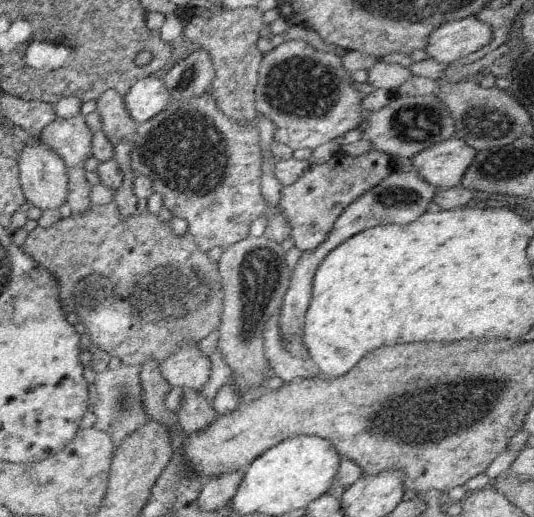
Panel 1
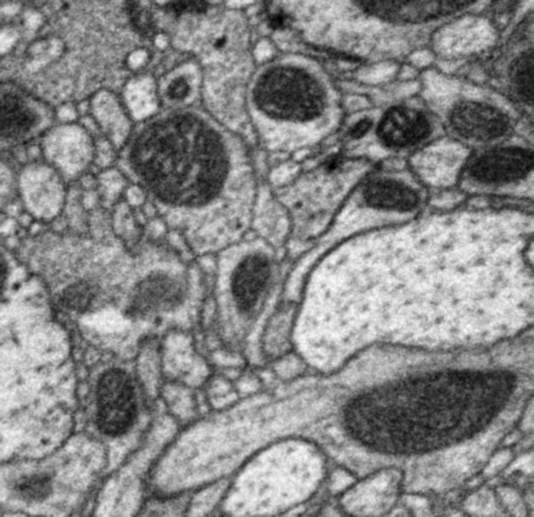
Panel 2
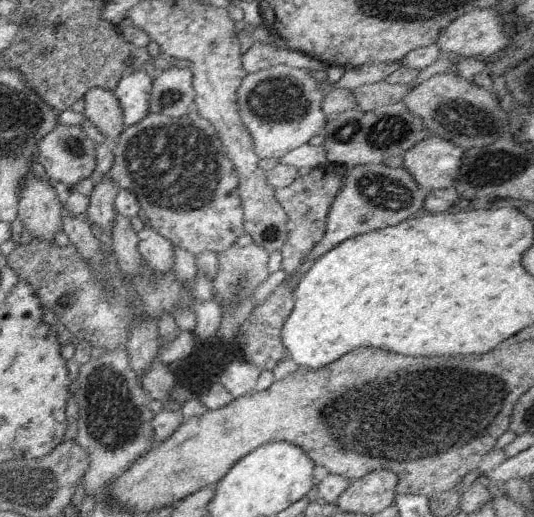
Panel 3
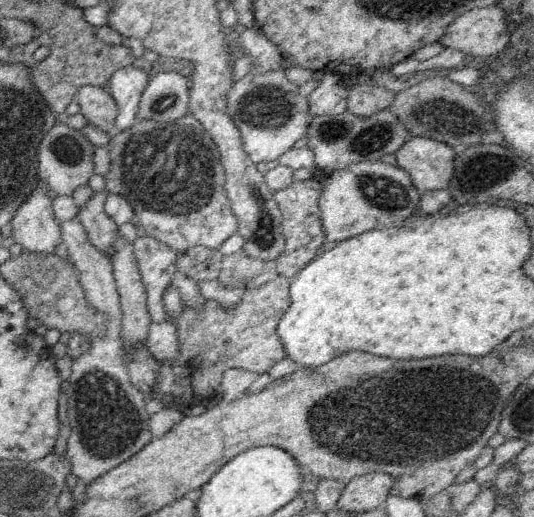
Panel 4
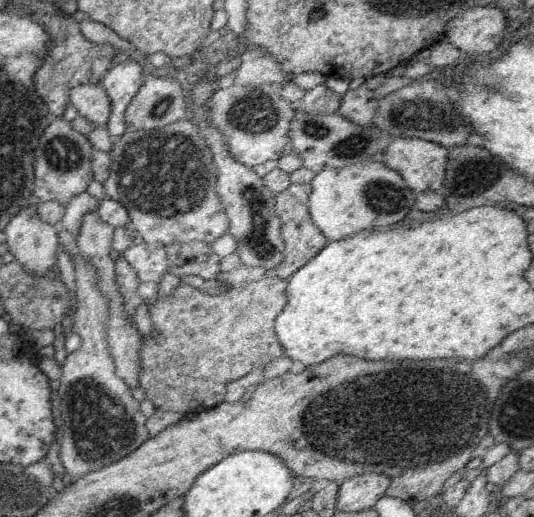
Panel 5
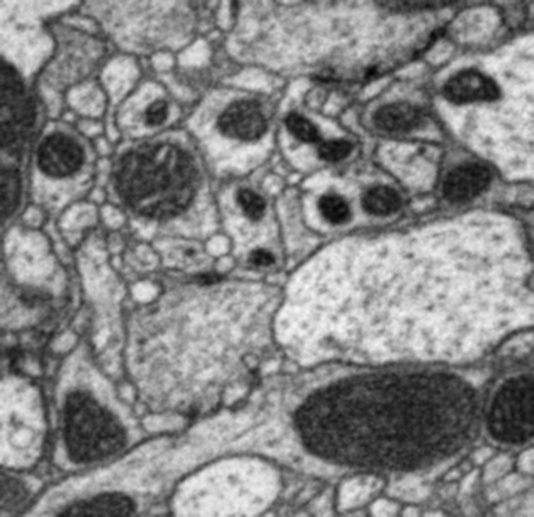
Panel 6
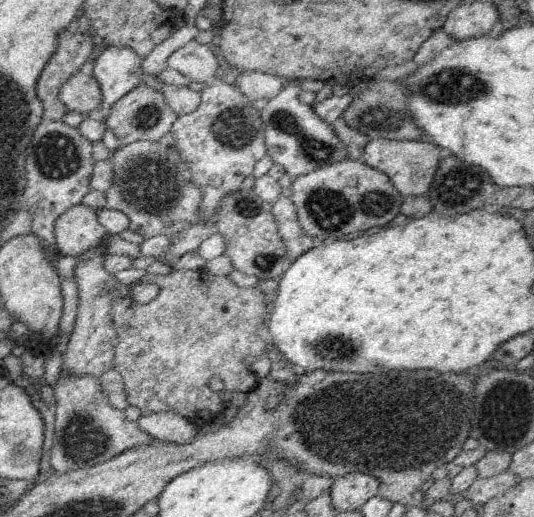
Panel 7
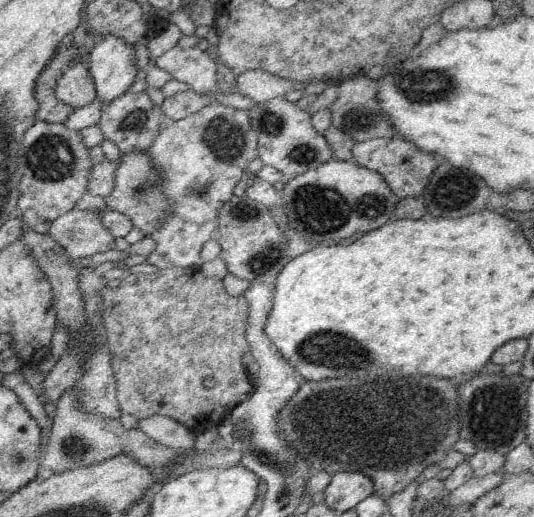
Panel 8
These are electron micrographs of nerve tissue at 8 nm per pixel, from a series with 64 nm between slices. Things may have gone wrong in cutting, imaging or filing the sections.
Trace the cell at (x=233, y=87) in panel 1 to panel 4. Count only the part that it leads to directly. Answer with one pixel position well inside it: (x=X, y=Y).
(x=180, y=21)

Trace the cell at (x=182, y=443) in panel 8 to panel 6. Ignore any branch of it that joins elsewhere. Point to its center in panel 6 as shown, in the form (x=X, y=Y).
(x=162, y=423)

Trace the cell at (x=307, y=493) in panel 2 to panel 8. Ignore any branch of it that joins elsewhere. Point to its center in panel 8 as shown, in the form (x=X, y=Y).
(x=189, y=510)

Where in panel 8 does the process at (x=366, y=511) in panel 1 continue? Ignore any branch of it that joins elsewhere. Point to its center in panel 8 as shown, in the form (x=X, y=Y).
(x=346, y=491)

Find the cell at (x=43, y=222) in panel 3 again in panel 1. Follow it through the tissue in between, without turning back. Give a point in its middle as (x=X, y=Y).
(x=42, y=175)

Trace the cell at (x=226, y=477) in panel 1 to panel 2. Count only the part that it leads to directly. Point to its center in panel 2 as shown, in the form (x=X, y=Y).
(x=202, y=503)

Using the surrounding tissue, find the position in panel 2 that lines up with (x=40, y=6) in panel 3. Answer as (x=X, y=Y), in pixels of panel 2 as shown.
(x=40, y=6)

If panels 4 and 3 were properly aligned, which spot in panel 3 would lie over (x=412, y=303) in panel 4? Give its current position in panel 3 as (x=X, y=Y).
(x=412, y=303)

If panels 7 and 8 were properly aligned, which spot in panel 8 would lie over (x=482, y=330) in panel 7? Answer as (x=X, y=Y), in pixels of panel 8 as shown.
(x=482, y=330)

